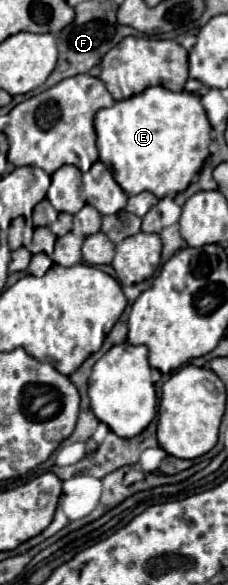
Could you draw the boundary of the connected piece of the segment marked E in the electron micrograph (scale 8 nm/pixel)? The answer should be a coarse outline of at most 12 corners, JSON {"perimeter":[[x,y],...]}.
{"perimeter":[[148,87],[94,117],[128,195],[188,189],[208,157],[196,93]]}

